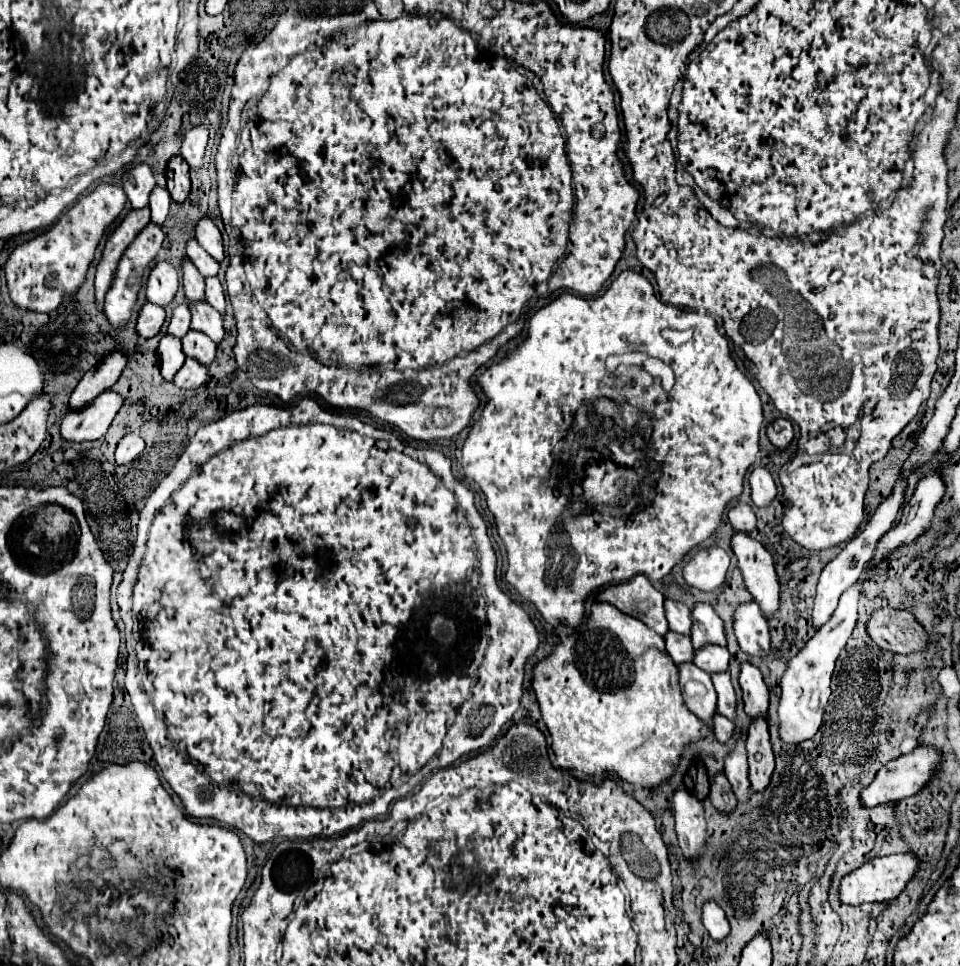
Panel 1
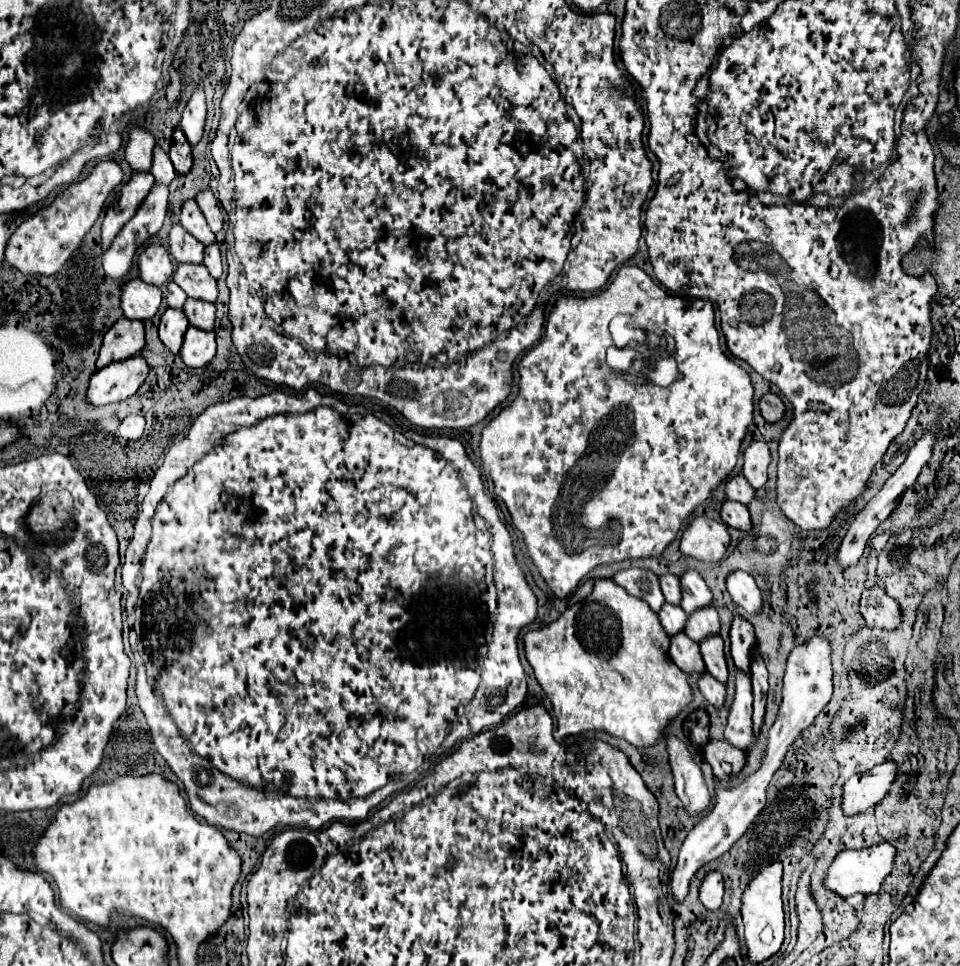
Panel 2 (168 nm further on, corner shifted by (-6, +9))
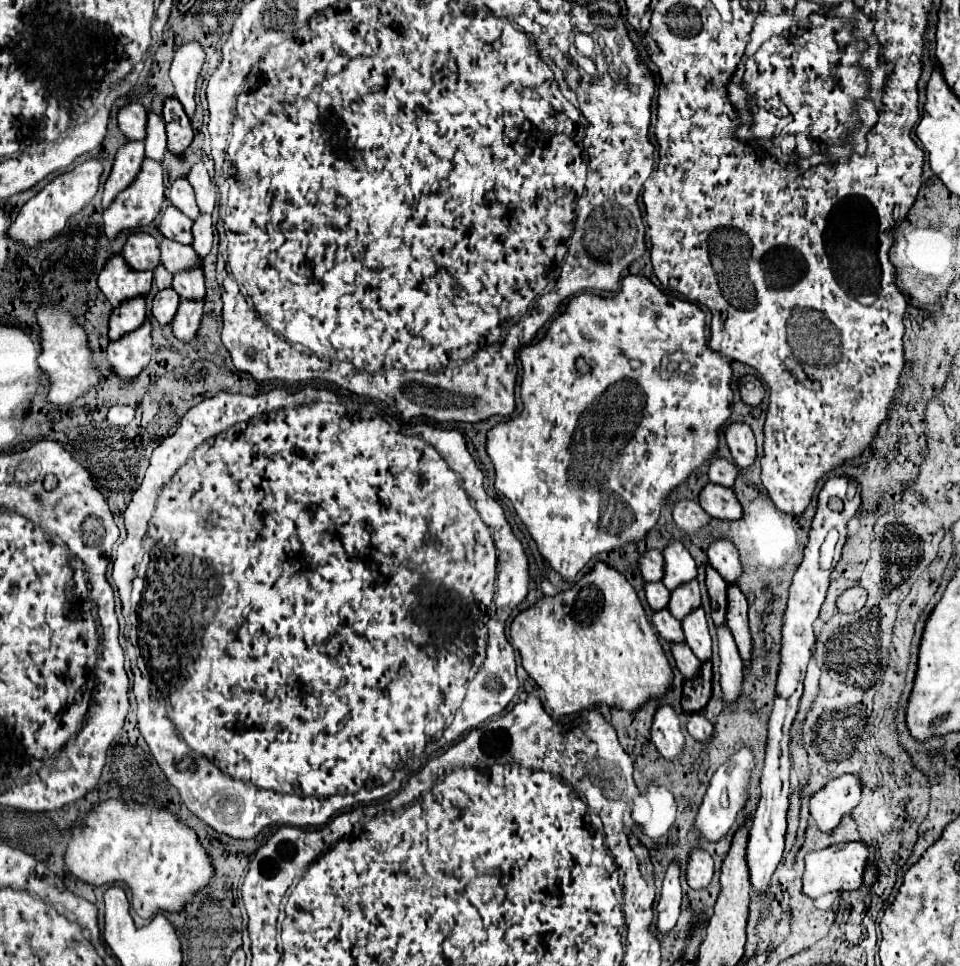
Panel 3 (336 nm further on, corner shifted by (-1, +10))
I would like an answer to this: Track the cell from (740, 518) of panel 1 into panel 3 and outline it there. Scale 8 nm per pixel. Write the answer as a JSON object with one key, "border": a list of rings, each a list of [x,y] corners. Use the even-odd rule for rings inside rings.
{"border":[[[715,456],[715,458],[711,458],[711,462],[709,462],[707,474],[709,474],[709,480],[711,480],[711,482],[723,484],[723,486],[731,488],[733,482],[735,482],[735,478],[737,478],[737,468],[735,468],[735,464],[731,464],[727,458]]]}

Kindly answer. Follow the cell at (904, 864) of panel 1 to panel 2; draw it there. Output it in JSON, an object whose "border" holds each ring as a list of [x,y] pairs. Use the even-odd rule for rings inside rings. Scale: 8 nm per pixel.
{"border":[[[880,843],[880,845],[858,849],[858,851],[852,851],[852,849],[842,851],[842,853],[838,853],[838,857],[834,859],[834,863],[830,865],[830,869],[826,873],[826,889],[838,893],[840,897],[848,897],[848,895],[856,895],[856,893],[862,893],[862,895],[878,893],[882,881],[892,871],[896,855],[898,855],[898,851],[890,843]]]}

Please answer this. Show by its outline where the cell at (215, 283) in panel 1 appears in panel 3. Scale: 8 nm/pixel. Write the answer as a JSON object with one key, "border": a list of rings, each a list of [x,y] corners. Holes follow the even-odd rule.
{"border":[[[199,214],[197,220],[193,222],[193,248],[195,252],[203,258],[209,254],[213,244],[213,224],[211,224],[211,216],[207,214]]]}

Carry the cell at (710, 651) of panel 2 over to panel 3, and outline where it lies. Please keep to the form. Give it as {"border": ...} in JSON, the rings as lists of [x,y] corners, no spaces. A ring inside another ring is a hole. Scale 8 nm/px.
{"border":[[[695,608],[695,612],[687,614],[685,620],[681,622],[685,642],[693,650],[693,654],[705,662],[711,658],[711,634],[707,630],[707,620],[703,608]]]}

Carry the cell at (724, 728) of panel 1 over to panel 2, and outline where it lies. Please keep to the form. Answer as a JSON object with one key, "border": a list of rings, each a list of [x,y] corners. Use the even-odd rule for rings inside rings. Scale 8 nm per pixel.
{"border":[[[708,673],[704,677],[698,679],[698,687],[702,691],[702,695],[706,697],[706,701],[714,707],[724,707],[726,703],[726,687],[722,683],[718,683],[714,677],[710,677]]]}

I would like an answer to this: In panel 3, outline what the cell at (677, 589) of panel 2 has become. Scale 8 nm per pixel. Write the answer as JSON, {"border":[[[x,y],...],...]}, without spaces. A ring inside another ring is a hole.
{"border":[[[647,550],[639,558],[639,570],[647,582],[657,582],[663,578],[663,554],[659,550]]]}

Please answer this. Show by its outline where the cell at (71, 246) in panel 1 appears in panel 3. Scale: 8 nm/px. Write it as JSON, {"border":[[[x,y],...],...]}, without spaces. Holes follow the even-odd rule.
{"border":[[[87,160],[83,164],[77,164],[73,170],[55,176],[39,194],[35,194],[21,208],[17,220],[9,228],[9,236],[13,240],[21,242],[23,246],[37,246],[37,244],[41,244],[41,242],[51,240],[53,236],[57,236],[65,228],[67,218],[73,212],[79,212],[95,196],[95,192],[99,188],[101,170],[103,170],[103,166],[101,166],[99,160]]]}

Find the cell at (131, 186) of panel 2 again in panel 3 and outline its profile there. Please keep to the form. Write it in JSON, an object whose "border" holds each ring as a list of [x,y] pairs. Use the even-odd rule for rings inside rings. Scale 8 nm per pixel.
{"border":[[[145,140],[125,142],[117,150],[111,174],[109,174],[107,182],[105,182],[103,208],[107,208],[111,204],[111,200],[115,200],[115,196],[133,182],[133,178],[137,176],[137,172],[141,168],[143,158],[145,158]]]}

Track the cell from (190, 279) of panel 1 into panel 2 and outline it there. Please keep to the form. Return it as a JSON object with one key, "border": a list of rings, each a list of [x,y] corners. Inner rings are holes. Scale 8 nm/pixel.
{"border":[[[174,225],[168,235],[170,241],[170,255],[178,263],[196,263],[202,265],[204,261],[204,245],[196,241],[182,225]]]}

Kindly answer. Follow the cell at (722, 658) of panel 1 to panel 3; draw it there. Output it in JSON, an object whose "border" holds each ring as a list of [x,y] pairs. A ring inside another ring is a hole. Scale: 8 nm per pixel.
{"border":[[[691,580],[691,584],[683,584],[683,588],[675,588],[675,592],[671,592],[671,600],[667,604],[669,612],[677,620],[683,620],[683,616],[689,614],[691,610],[695,610],[697,606],[701,606],[701,594],[699,594],[697,580]]]}

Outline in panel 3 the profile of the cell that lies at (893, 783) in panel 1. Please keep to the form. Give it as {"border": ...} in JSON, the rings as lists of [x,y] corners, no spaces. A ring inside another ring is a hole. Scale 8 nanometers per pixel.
{"border":[[[855,774],[839,776],[817,790],[809,800],[809,814],[823,832],[831,832],[843,814],[851,814],[861,800],[861,782]]]}

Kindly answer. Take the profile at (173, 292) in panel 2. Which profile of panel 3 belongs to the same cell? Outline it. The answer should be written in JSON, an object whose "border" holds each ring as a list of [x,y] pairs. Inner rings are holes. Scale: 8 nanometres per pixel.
{"border":[[[159,264],[155,270],[153,270],[153,280],[155,280],[155,284],[157,284],[157,288],[159,290],[163,290],[163,288],[169,288],[171,286],[171,280],[173,280],[173,276],[171,276],[171,272],[167,272],[167,268],[163,268],[163,264]]]}

